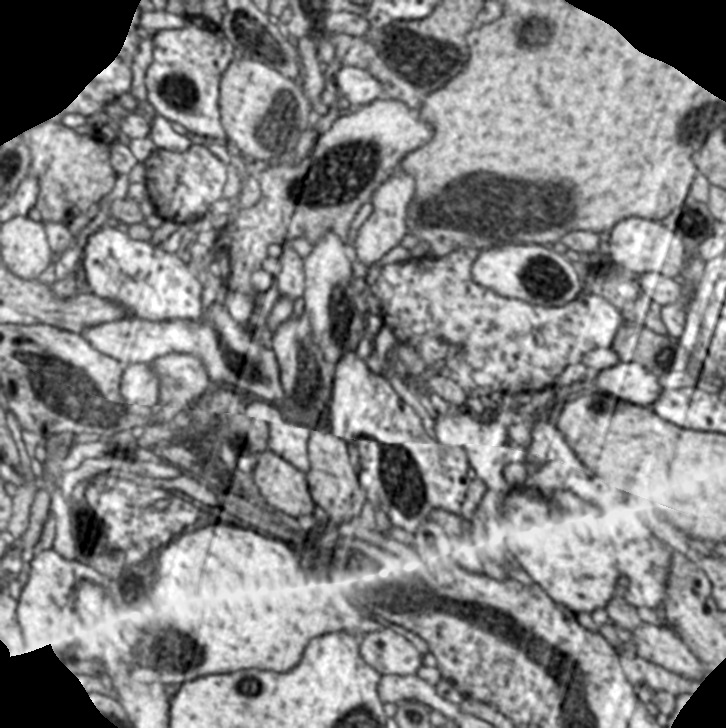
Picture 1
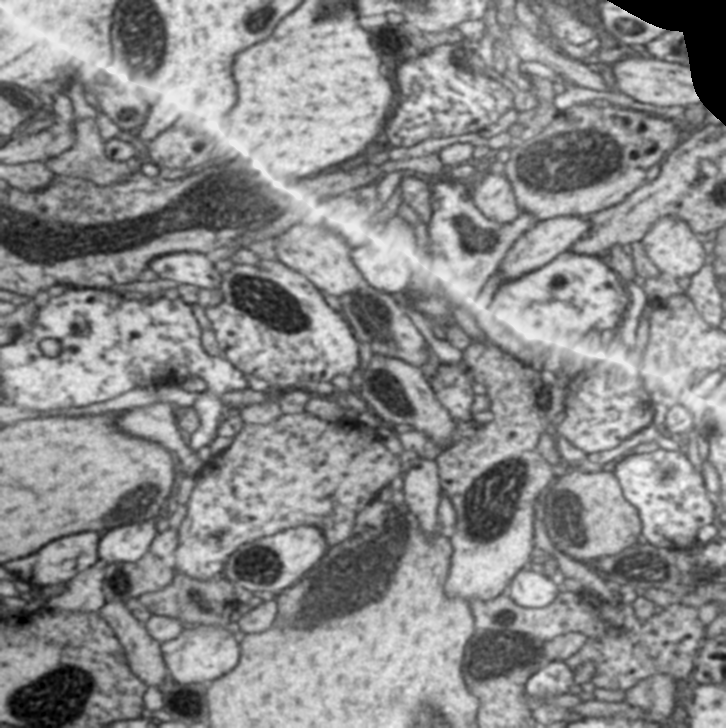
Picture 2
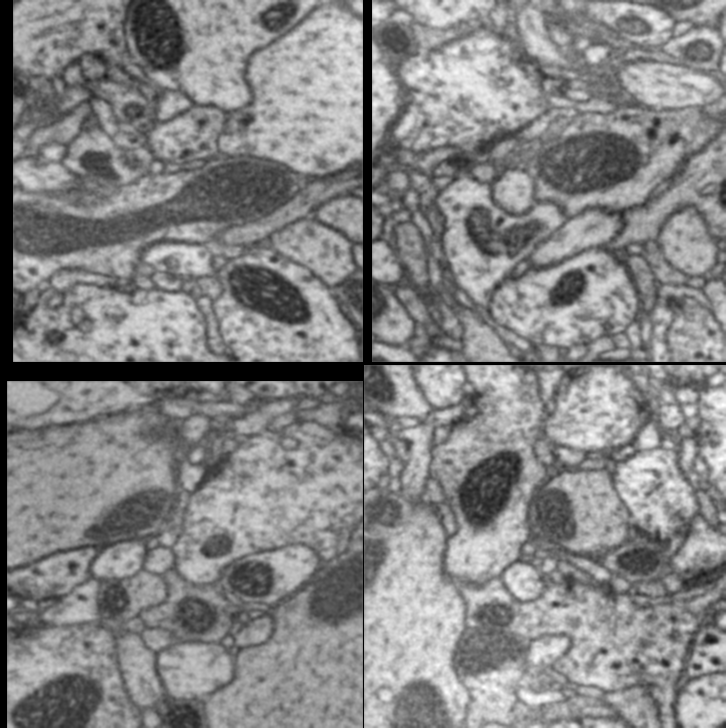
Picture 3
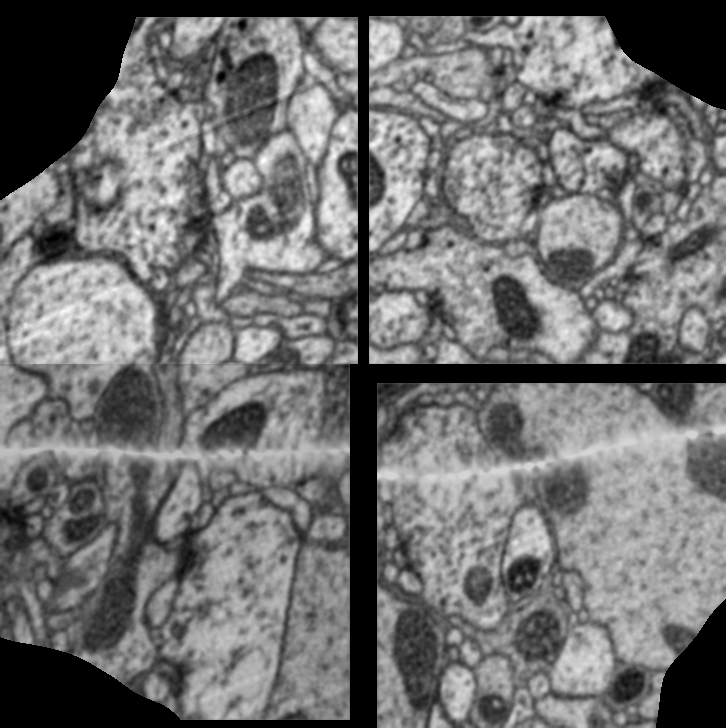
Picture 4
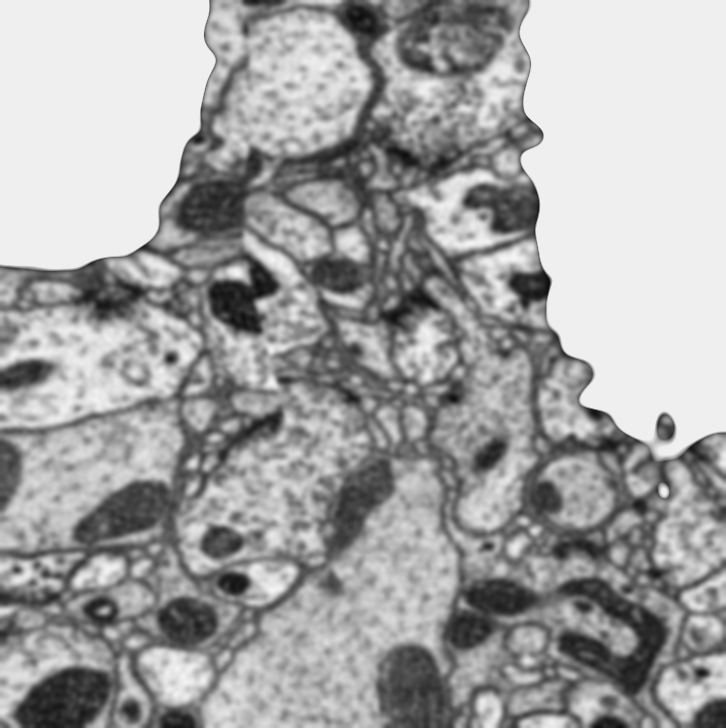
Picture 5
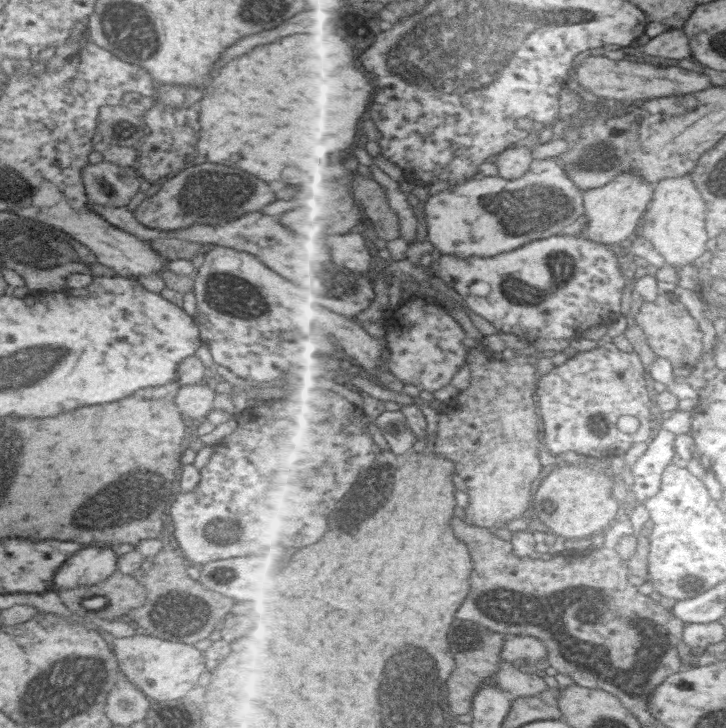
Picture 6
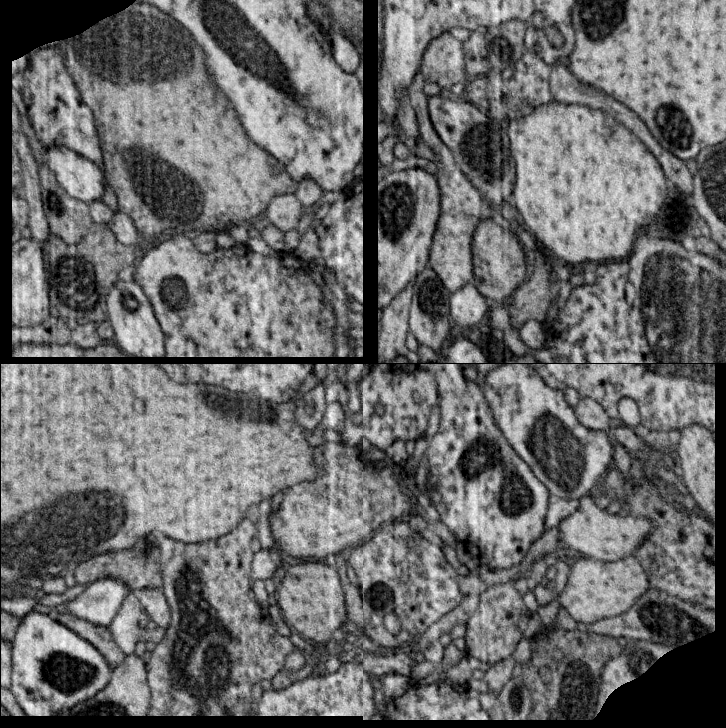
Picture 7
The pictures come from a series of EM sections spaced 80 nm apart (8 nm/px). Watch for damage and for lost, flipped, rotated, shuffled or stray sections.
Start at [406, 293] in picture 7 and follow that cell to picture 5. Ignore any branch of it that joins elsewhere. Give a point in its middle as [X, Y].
[368, 345]

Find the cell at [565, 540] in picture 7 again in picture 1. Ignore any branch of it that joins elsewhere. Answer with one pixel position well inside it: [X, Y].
[231, 352]

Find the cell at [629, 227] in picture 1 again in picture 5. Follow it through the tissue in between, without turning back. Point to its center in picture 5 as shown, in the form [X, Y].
[175, 677]

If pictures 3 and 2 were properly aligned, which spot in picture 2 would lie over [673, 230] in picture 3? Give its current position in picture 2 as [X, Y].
[658, 228]

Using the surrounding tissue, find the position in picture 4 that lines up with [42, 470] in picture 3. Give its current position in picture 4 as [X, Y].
[315, 692]

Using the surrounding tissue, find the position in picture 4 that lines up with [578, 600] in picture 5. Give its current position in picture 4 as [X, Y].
[678, 276]

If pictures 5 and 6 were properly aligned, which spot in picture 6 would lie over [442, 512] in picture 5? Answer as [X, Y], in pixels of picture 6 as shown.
[446, 521]

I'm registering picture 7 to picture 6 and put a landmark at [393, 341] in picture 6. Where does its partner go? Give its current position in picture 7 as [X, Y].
[377, 376]

